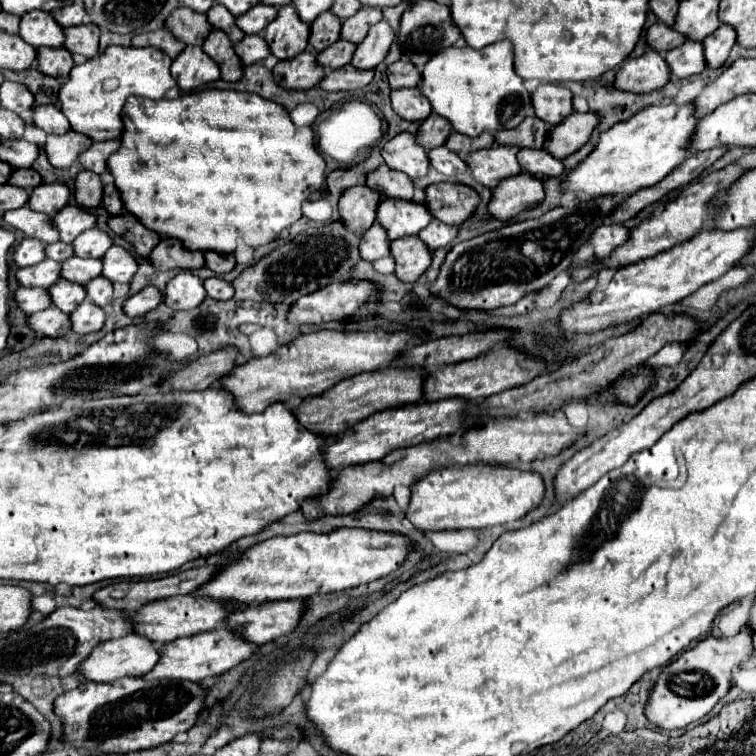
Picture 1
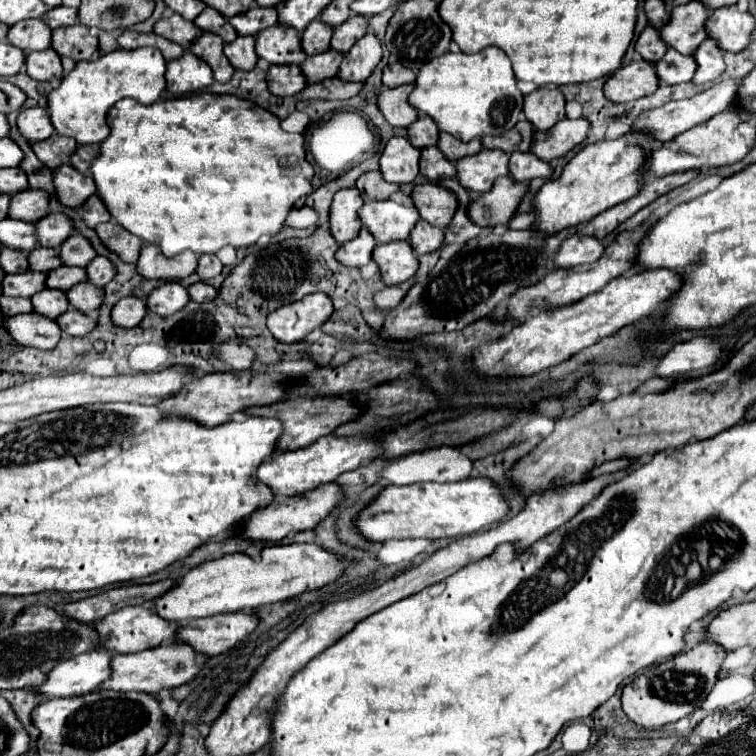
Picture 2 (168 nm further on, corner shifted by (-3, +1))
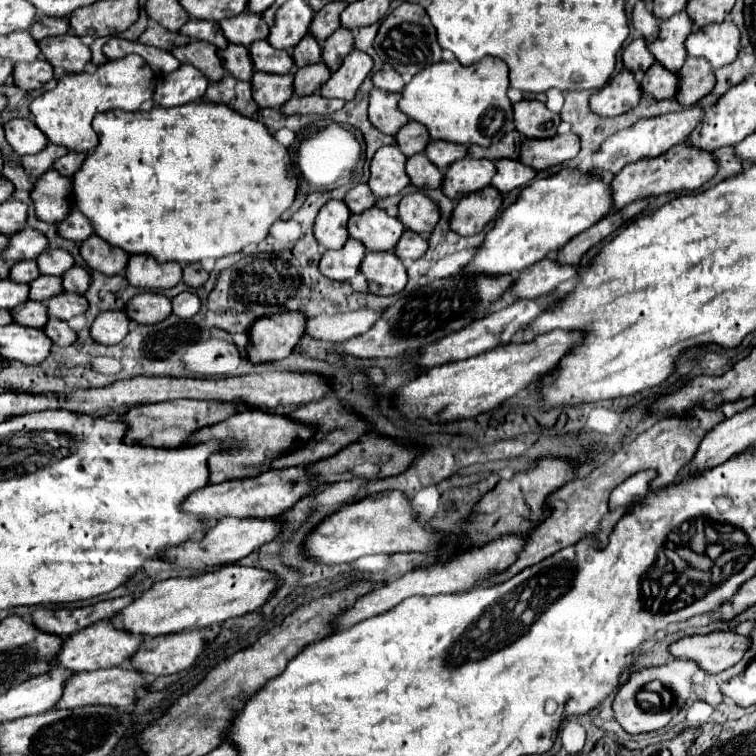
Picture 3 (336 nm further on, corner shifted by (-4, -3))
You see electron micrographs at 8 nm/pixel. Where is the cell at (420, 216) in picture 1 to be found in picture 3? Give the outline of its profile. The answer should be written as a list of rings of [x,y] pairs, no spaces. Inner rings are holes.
[[[372,207],[360,215],[350,215],[348,235],[358,239],[366,251],[392,251],[404,233],[398,217],[390,217],[384,209]]]

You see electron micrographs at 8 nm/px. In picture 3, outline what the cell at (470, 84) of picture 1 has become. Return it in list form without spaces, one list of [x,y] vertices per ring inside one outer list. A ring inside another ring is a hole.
[[[488,55],[468,67],[460,65],[458,61],[442,61],[420,71],[402,89],[398,109],[408,115],[410,121],[422,123],[428,129],[430,139],[490,147],[506,133],[514,131],[512,103],[506,97],[508,87],[508,67],[502,59]]]

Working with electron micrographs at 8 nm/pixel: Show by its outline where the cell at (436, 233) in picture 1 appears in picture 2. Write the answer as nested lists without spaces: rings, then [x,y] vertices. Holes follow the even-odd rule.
[[[419,221],[419,223],[415,225],[415,231],[411,231],[409,243],[413,245],[413,249],[415,249],[419,255],[423,255],[423,253],[433,253],[433,251],[437,251],[437,249],[443,245],[443,239],[445,239],[443,229],[431,227],[429,223]]]

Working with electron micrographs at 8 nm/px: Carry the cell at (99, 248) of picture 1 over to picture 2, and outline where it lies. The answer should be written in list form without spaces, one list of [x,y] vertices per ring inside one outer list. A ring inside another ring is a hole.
[[[79,233],[71,235],[71,239],[67,239],[67,243],[63,243],[63,247],[61,247],[63,265],[87,267],[87,263],[91,263],[91,259],[95,259],[95,257],[97,257],[97,251],[95,251],[93,243]]]

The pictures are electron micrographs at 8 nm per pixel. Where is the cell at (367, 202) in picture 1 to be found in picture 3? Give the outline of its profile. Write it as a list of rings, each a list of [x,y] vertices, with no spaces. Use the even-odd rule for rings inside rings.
[[[328,201],[316,221],[314,221],[314,237],[326,249],[340,249],[348,241],[348,231],[344,231],[348,223],[350,211],[342,201]]]

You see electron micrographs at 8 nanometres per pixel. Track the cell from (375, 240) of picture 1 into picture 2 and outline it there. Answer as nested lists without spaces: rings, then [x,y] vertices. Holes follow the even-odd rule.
[[[363,227],[355,239],[351,239],[339,247],[337,261],[341,261],[347,267],[363,267],[373,259],[375,247],[377,247],[375,237]]]

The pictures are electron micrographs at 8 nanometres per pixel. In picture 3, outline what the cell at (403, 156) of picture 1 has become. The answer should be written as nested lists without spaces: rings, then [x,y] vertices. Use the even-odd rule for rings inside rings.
[[[396,145],[380,147],[370,161],[368,187],[376,199],[386,199],[400,193],[408,185],[408,175],[404,175],[406,157],[400,155]]]

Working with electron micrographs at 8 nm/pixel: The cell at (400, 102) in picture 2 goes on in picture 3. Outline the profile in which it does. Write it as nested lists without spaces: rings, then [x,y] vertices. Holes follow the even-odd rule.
[[[370,89],[368,119],[378,131],[386,135],[396,135],[396,131],[404,127],[408,117],[402,111],[398,111],[396,107],[398,101],[400,101],[400,93],[386,93],[380,89]]]

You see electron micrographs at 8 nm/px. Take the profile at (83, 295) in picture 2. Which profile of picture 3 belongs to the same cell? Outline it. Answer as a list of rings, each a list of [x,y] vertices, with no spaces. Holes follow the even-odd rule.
[[[58,293],[52,299],[48,299],[46,309],[48,309],[48,317],[68,321],[74,315],[84,315],[84,311],[88,309],[88,303],[84,303],[82,295]]]

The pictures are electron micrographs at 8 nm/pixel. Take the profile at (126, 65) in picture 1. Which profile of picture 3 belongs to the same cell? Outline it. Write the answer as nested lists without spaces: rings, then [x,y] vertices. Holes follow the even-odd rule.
[[[126,55],[124,59],[106,61],[96,67],[94,73],[64,75],[52,91],[42,93],[30,103],[32,121],[48,137],[50,143],[64,145],[70,151],[90,153],[96,147],[96,133],[92,131],[92,119],[96,113],[122,109],[138,111],[146,99],[152,99],[156,79],[152,69],[138,55]]]

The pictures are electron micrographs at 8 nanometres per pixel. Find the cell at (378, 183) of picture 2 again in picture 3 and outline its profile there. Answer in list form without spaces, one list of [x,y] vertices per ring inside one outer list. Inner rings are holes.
[[[360,183],[360,185],[352,187],[352,189],[346,193],[344,203],[346,203],[346,207],[350,209],[350,213],[360,213],[360,211],[366,211],[366,209],[374,207],[376,197],[368,191],[368,185],[366,185],[366,183]]]

